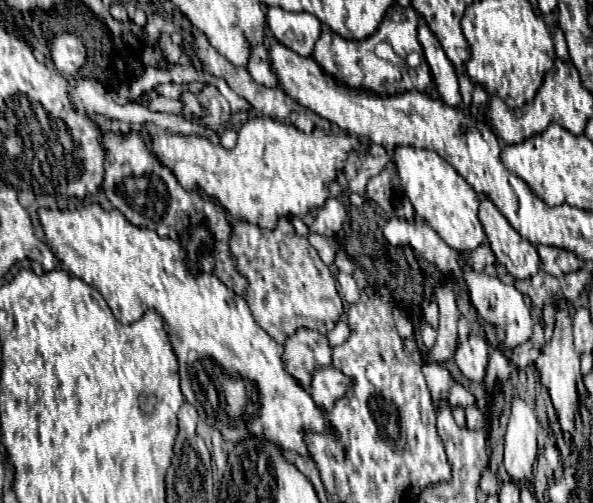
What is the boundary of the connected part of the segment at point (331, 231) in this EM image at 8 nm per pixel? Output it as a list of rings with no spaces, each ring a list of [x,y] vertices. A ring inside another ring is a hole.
[[[329,198],[325,206],[319,210],[315,222],[311,224],[311,230],[323,236],[335,236],[341,230],[345,216],[347,216],[347,206],[337,198]]]

